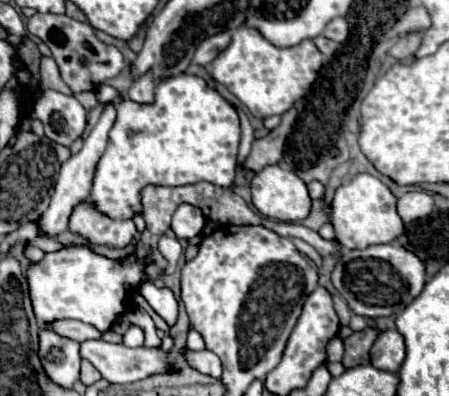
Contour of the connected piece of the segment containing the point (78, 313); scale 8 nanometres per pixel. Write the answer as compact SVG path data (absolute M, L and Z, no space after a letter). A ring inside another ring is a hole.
M67 246L59 252L45 254L39 264L33 264L27 270L29 294L39 324L51 324L55 320L79 320L95 326L101 332L109 330L115 318L125 312L125 284L139 286L147 280L143 272L143 260L147 258L147 254L147 248L143 246L139 246L135 256L123 262L107 260L91 252L87 246Z

